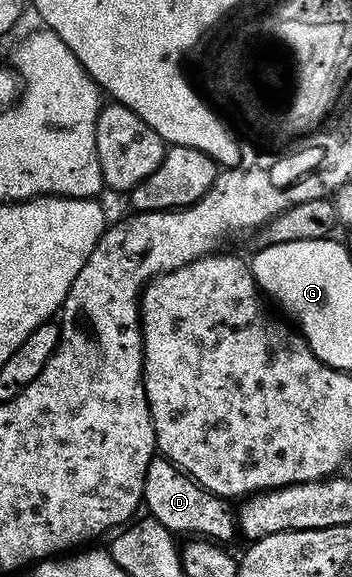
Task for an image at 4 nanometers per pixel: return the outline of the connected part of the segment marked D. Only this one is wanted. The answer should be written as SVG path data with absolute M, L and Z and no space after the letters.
M163 455L152 456L150 463L146 467L142 505L146 510L147 516L154 518L158 523L162 523L173 535L188 533L184 535L191 535L196 539L207 539L217 543L228 543L228 540L230 540L232 536L235 538L238 533L238 526L233 510L231 508L228 510L229 502L223 497L206 491L197 481L192 477L186 476L173 461L169 461L168 458Z

